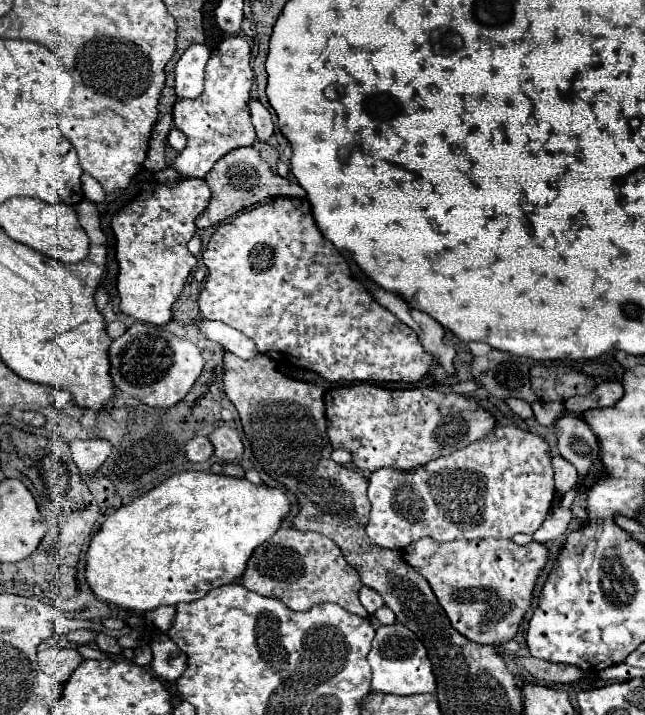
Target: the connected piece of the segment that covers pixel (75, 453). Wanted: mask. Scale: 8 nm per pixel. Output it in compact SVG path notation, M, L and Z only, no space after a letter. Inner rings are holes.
M101 437L73 439L69 443L71 457L81 473L95 473L111 453L111 443Z

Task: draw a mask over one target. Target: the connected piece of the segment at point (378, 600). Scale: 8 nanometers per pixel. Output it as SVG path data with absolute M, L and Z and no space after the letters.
M361 587L359 599L361 599L361 605L367 609L367 613L375 613L383 605L383 597L369 587Z

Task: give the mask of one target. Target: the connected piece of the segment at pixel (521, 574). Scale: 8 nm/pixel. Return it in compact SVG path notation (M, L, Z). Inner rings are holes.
M421 539L415 547L409 545L401 553L403 559L429 581L439 605L451 619L453 629L469 641L497 647L499 655L505 655L501 645L515 637L519 623L531 605L537 575L547 563L545 545L529 543L519 547L517 543L503 539L461 539L449 543Z

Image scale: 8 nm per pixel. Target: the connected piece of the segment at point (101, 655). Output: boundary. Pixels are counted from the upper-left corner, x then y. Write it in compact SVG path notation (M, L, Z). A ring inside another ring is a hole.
M79 645L77 650L83 657L83 659L94 659L94 660L105 660L105 659L112 659L111 656L105 654L104 652L100 651L93 646L88 645Z

